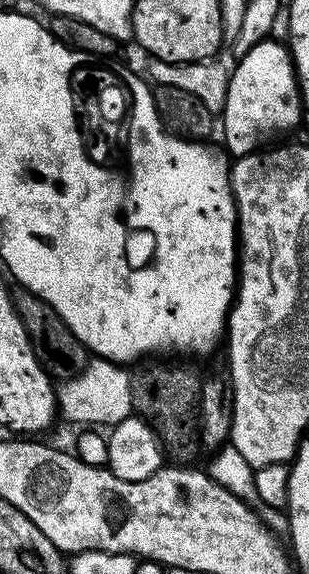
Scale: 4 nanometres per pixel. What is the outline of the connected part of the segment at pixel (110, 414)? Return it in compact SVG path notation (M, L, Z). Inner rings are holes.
M95 357L85 366L78 375L72 376L62 384L56 386L58 412L60 418L71 423L85 423L81 425L96 425L114 427L133 411L133 398L131 397L132 380L128 372L120 366L110 363L109 360Z

